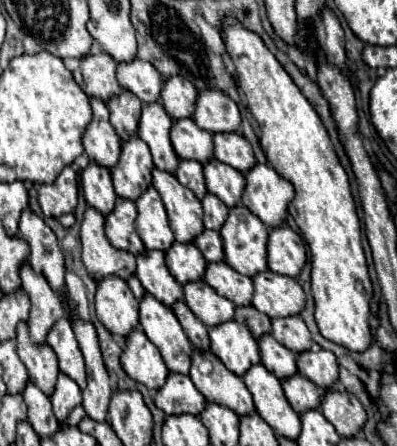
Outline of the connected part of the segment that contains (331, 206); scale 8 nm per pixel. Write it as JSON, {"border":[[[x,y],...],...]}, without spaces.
{"border":[[[224,16],[222,18],[222,34],[224,34],[224,46],[228,56],[234,62],[236,68],[236,78],[240,84],[240,90],[246,96],[248,110],[252,112],[254,120],[258,122],[260,128],[260,146],[262,152],[266,154],[270,166],[288,182],[292,182],[296,196],[288,204],[288,212],[298,224],[304,240],[310,246],[312,254],[312,296],[314,296],[314,306],[316,306],[316,324],[320,328],[320,334],[348,350],[362,352],[368,348],[372,340],[372,328],[370,328],[370,298],[372,298],[372,282],[368,276],[366,260],[364,260],[364,250],[360,244],[360,220],[356,216],[356,206],[354,198],[350,192],[348,176],[334,152],[334,146],[328,138],[328,132],[308,102],[308,98],[300,92],[300,88],[292,82],[284,66],[276,60],[276,56],[268,50],[264,40],[242,26],[234,16]]]}

